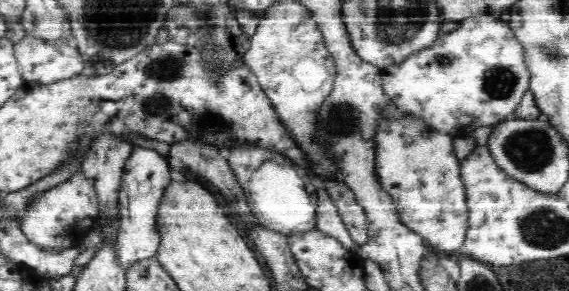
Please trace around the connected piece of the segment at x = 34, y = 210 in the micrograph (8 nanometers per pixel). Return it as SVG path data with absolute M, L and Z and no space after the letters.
M76 171L58 185L38 191L26 197L21 220L22 231L30 241L42 246L42 249L70 247L74 244L71 236L75 230L92 228L99 217L99 202L96 201L95 187L82 171Z

